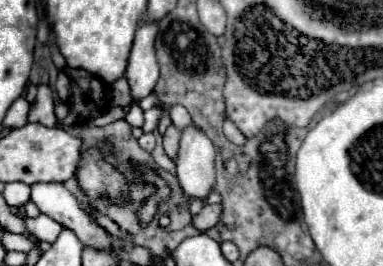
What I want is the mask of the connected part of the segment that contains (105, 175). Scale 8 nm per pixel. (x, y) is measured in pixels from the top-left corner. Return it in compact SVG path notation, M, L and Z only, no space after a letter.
M89 147L81 155L81 165L75 175L79 189L89 199L111 199L127 195L131 203L139 203L155 191L153 183L131 183L121 171L109 165L99 147Z

